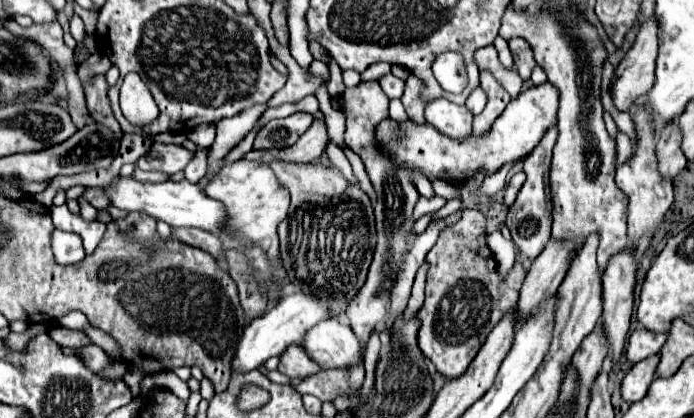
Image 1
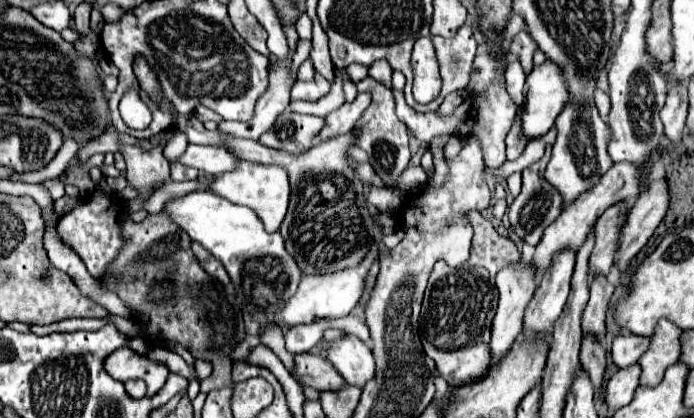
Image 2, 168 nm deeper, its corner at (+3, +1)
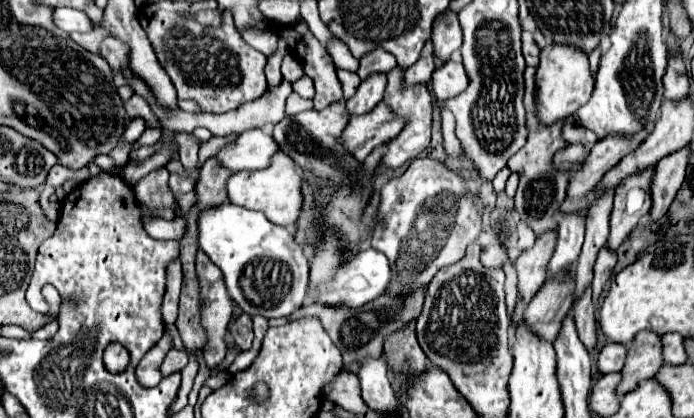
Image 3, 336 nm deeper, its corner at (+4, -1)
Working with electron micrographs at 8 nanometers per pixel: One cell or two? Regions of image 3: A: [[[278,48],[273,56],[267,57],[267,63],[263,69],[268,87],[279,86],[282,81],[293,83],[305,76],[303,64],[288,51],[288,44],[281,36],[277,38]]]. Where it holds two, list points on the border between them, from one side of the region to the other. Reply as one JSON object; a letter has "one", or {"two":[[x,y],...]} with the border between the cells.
{"A":{"two":[[288,53],[282,58],[279,68],[283,80]]}}

